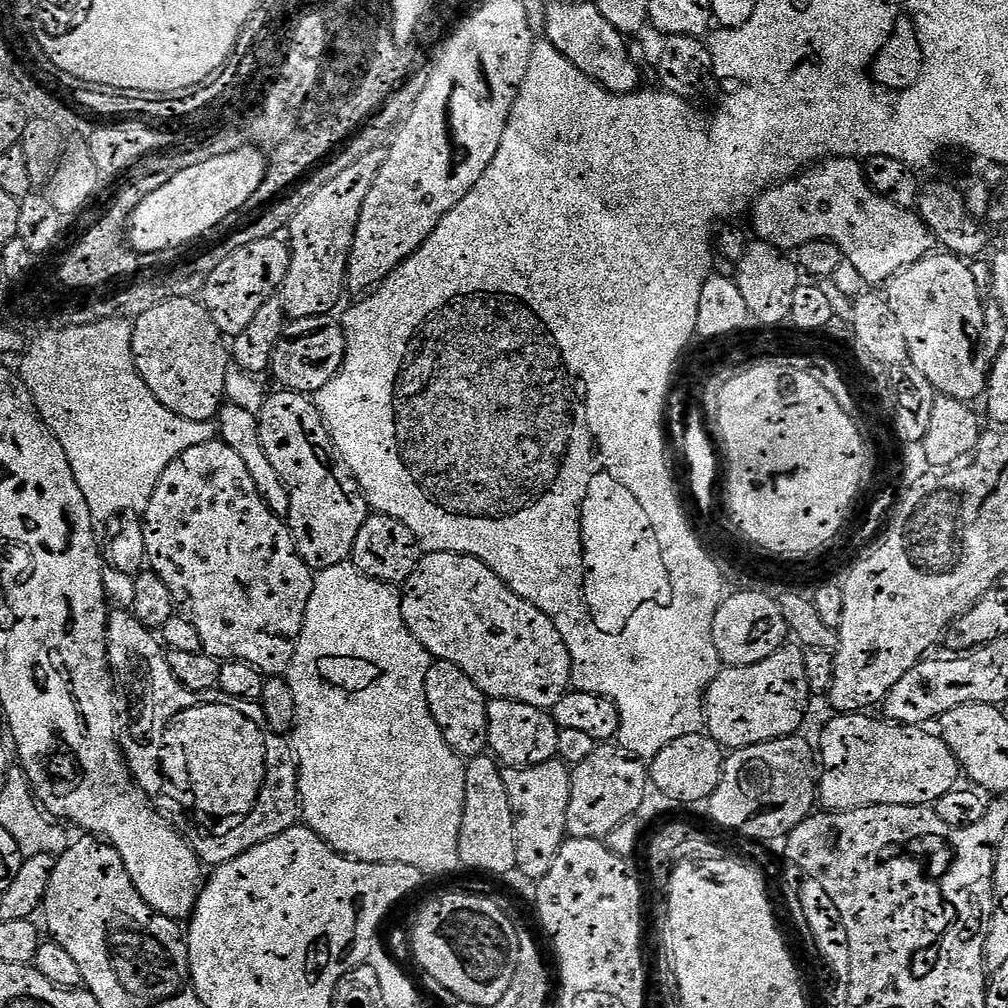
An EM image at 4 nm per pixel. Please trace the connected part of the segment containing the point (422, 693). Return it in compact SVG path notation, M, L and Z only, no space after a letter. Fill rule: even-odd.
M350 562L321 568L312 577L310 602L306 602L302 630L296 643L294 658L286 673L290 690L294 690L296 707L296 727L290 733L290 741L295 749L296 762L299 764L298 803L303 823L313 828L336 852L351 856L354 860L375 864L402 862L406 866L414 866L416 871L425 877L444 876L447 872L461 871L462 868L458 854L458 838L466 802L465 761L448 745L446 738L442 738L442 730L430 714L430 706L426 702L426 674L434 658L425 650L422 642L418 642L418 638L410 634L402 618L400 597L401 593L393 585L370 578Z

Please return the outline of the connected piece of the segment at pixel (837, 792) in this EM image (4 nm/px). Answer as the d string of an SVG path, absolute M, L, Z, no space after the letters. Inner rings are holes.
M836 714L820 732L818 760L824 763L824 773L818 776L818 800L830 812L845 812L875 804L935 805L942 794L952 791L961 779L962 769L948 744L939 735L931 736L920 726L893 724L887 719L867 720L864 714Z

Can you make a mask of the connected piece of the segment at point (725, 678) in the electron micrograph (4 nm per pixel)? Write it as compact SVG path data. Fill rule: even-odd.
M785 646L762 662L750 666L721 667L704 692L704 728L724 750L792 738L808 712L810 681L799 647Z

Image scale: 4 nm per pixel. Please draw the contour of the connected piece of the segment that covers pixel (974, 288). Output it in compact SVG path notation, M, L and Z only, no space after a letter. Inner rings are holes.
M930 254L914 266L893 276L886 285L886 299L890 310L898 314L898 322L908 343L911 367L917 368L941 396L973 402L985 395L986 368L980 365L976 351L980 348L980 335L984 332L984 308L980 305L980 288L976 276L961 257L951 254Z

